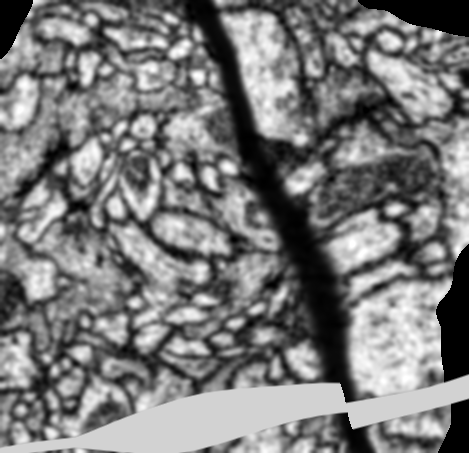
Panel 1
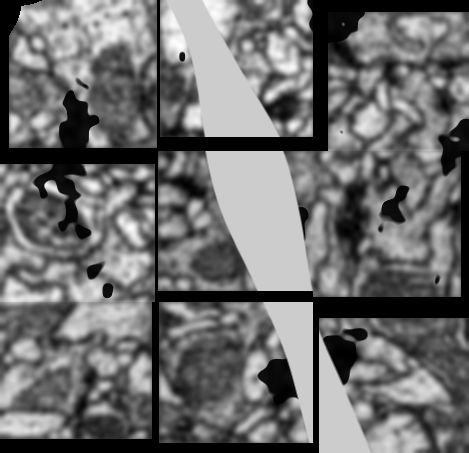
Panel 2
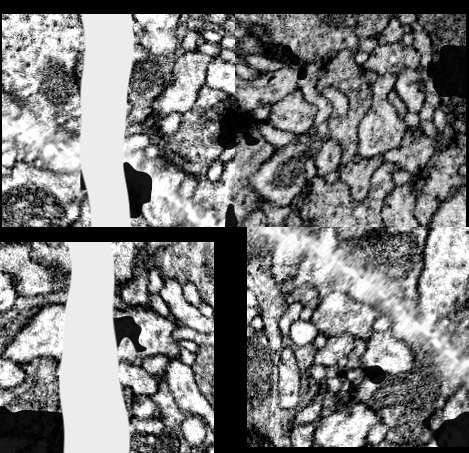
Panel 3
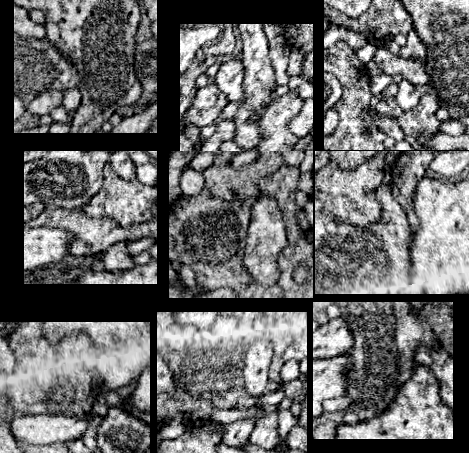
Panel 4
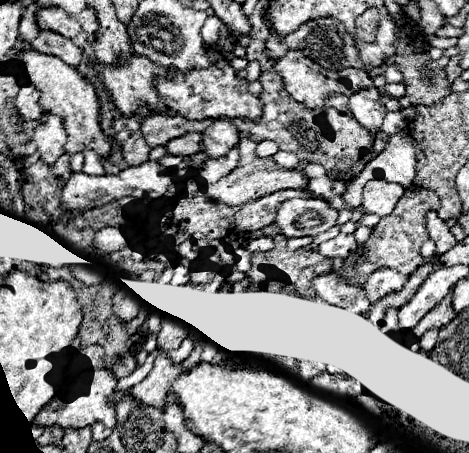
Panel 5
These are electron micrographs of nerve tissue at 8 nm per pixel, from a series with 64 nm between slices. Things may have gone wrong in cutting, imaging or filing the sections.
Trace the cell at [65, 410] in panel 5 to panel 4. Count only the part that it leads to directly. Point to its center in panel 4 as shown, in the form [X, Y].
[318, 380]

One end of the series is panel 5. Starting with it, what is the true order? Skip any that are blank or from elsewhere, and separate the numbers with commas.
5, 1, 3, 2, 4

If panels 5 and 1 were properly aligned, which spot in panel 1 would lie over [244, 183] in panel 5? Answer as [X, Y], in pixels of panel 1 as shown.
[192, 293]

